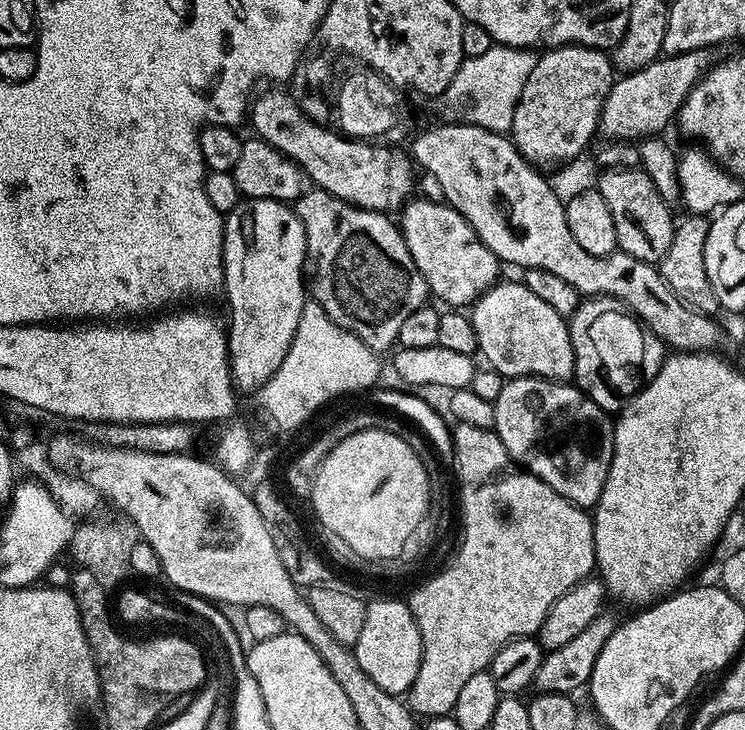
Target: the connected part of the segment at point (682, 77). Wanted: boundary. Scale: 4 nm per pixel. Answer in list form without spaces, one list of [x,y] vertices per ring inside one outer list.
[[[699,48],[681,56],[661,55],[659,60],[650,62],[645,68],[621,75],[615,81],[602,106],[600,126],[601,137],[609,141],[626,140],[640,142],[645,137],[659,137],[668,123],[677,119],[682,102],[690,90],[709,67],[717,63],[717,53],[711,48]]]

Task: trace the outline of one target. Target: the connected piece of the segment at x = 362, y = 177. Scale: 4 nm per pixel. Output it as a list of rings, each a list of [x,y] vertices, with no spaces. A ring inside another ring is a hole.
[[[264,92],[260,97],[253,99],[250,104],[250,120],[252,128],[259,139],[266,141],[272,148],[286,154],[308,175],[309,181],[315,187],[326,190],[346,202],[359,208],[374,210],[385,214],[397,211],[413,195],[412,168],[414,164],[407,155],[395,152],[392,148],[379,148],[379,143],[369,142],[364,138],[349,138],[339,131],[324,128],[323,123],[311,120],[304,113],[303,107],[288,92]]]

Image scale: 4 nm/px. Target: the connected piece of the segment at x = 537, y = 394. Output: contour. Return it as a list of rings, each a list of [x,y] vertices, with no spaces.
[[[522,376],[505,382],[502,394],[498,394],[496,399],[495,409],[494,431],[513,461],[521,469],[532,472],[542,482],[546,482],[551,491],[562,494],[562,498],[572,504],[585,510],[595,509],[602,494],[602,486],[606,486],[612,461],[613,417],[603,412],[585,392],[571,383],[541,380],[535,376]]]

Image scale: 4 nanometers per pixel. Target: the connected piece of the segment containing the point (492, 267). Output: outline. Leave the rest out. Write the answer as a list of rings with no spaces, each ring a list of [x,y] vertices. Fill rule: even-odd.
[[[409,199],[398,216],[398,227],[410,250],[410,258],[414,258],[414,266],[418,266],[429,293],[435,299],[437,296],[441,305],[452,310],[467,309],[501,279],[502,262],[488,249],[486,242],[478,238],[457,208],[447,202],[435,204],[432,200],[416,199]]]

